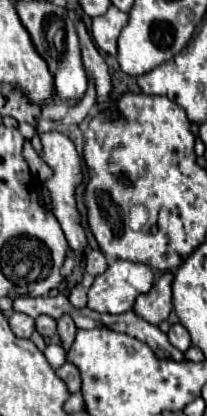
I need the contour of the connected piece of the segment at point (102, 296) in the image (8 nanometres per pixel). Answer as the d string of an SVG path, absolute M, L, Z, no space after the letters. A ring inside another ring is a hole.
M116 259L88 289L88 307L98 313L120 315L134 307L136 297L150 291L154 273L144 263Z

